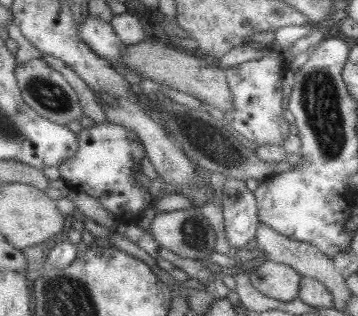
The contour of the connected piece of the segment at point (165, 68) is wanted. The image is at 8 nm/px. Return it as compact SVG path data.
M139 41L137 45L127 44L122 49L120 63L123 67L135 72L141 79L151 79L157 84L168 85L170 89L187 93L198 99L208 108L217 108L225 113L232 104L232 95L225 81L224 71L214 61L207 58L198 59L187 55L180 47L171 47L157 41Z

